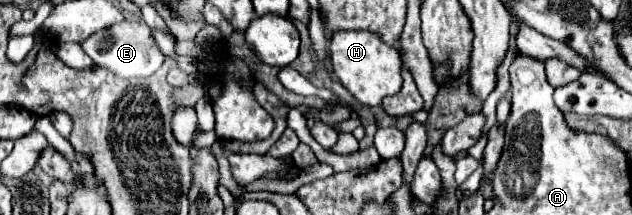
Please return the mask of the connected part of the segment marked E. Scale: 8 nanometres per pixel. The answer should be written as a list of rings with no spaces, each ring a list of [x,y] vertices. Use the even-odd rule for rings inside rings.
[[[124,20],[108,30],[100,30],[86,38],[82,44],[84,52],[106,70],[112,70],[118,78],[148,78],[164,64],[164,54],[158,50],[150,28],[144,20]]]

